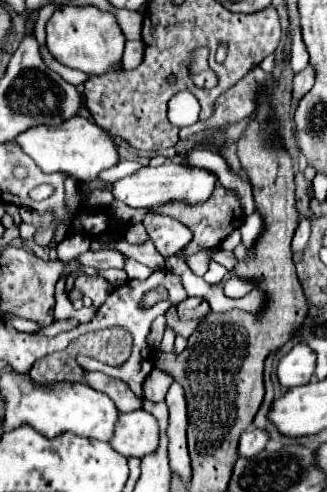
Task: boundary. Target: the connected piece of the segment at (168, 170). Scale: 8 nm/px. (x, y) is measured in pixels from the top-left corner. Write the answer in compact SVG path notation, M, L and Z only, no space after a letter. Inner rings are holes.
M163 163L161 167L143 167L135 175L115 181L113 197L129 207L141 207L141 209L157 207L157 205L171 203L171 201L183 201L187 205L195 205L195 203L203 203L211 197L215 183L217 183L217 175L213 171Z

